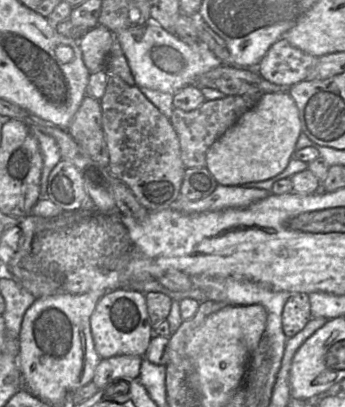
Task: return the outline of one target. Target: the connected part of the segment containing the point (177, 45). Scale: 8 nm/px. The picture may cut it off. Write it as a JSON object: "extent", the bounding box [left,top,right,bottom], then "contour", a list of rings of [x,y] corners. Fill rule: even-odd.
{"extent":[113,19,223,94],"contour":[[[154,19],[140,26],[113,33],[127,60],[135,85],[176,94],[182,88],[195,85],[202,74],[223,65],[206,43],[188,44],[166,31]]]}

